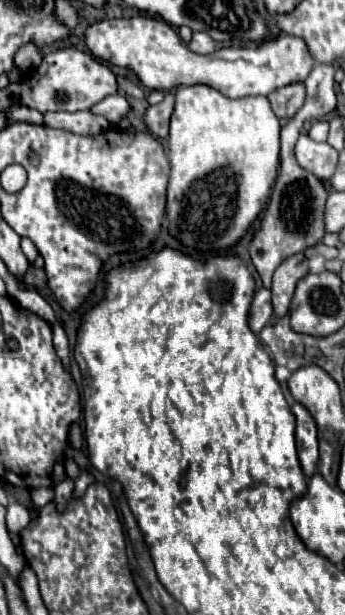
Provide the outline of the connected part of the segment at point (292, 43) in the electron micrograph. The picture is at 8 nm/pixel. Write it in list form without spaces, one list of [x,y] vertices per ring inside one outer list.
[[[136,16],[136,18],[114,18],[114,20],[100,20],[90,24],[84,30],[84,42],[94,58],[102,62],[110,62],[118,68],[130,68],[134,76],[150,90],[172,90],[178,86],[192,86],[192,84],[206,84],[216,88],[228,98],[244,98],[244,96],[268,96],[272,90],[280,86],[288,86],[292,82],[304,82],[314,66],[314,58],[308,52],[308,46],[302,38],[290,36],[280,32],[274,38],[260,42],[254,48],[220,48],[208,56],[200,56],[192,52],[178,36],[178,32],[166,24],[164,20]]]

